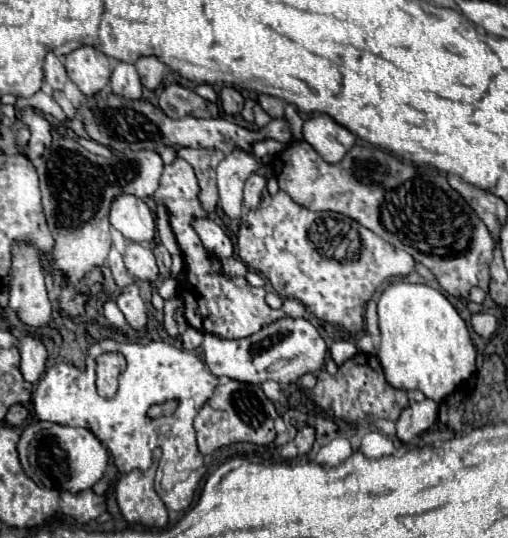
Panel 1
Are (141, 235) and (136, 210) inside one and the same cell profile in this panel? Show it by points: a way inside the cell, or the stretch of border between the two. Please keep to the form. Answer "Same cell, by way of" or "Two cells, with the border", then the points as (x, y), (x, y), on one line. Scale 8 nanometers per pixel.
Same cell, by way of (137, 222)

